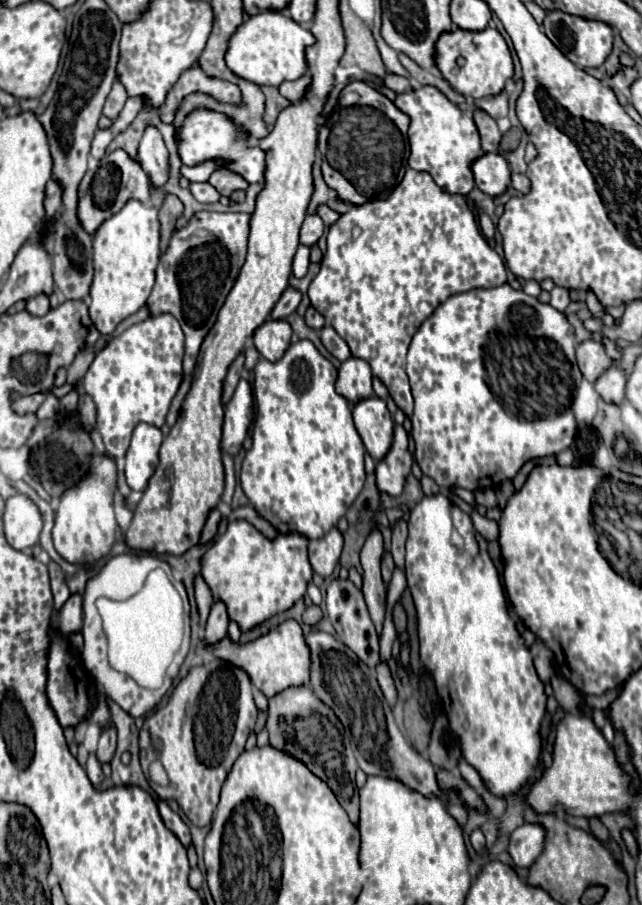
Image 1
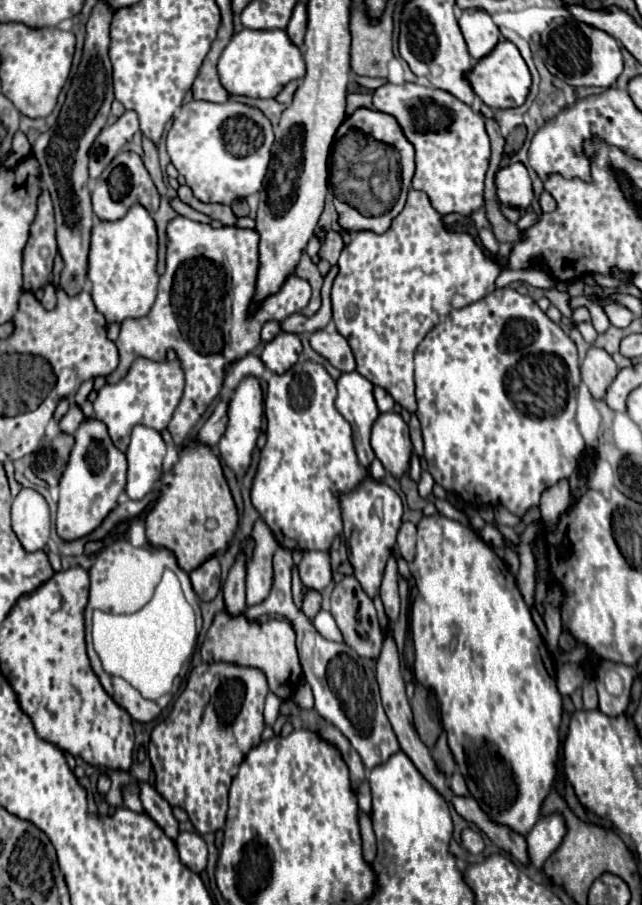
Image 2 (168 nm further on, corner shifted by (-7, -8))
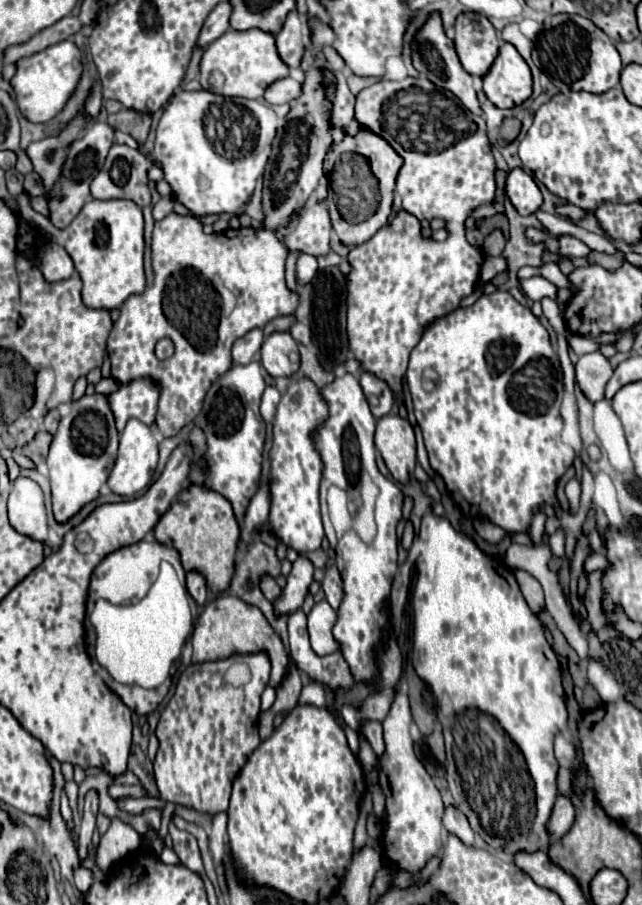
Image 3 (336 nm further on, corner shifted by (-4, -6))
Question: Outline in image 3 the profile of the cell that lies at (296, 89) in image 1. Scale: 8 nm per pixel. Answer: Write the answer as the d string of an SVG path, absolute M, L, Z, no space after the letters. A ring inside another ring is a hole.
M282 78L276 80L272 86L268 86L264 100L268 104L288 104L292 100L296 100L300 96L300 82L296 82L294 78Z

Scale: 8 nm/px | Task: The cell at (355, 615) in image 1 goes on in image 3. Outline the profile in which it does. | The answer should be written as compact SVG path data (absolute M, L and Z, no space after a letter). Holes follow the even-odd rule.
M332 566L332 568L326 570L326 576L324 576L324 580L322 580L322 590L326 592L328 604L330 604L334 610L338 610L338 608L340 608L340 602L342 602L342 598L344 598L344 582L342 582L342 576L340 576L340 572L336 570L336 566Z

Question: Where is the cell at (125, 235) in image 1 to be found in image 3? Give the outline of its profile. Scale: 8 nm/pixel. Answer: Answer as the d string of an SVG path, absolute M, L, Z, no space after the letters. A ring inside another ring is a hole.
M20 194L18 196L20 216L40 230L50 242L56 242L66 248L70 254L82 282L82 300L88 308L96 310L114 310L120 308L128 296L142 294L146 288L146 276L144 276L144 218L142 208L136 206L132 200L112 200L112 202L100 202L90 200L84 204L84 210L64 228L58 230L46 220L42 214L32 210L30 196Z

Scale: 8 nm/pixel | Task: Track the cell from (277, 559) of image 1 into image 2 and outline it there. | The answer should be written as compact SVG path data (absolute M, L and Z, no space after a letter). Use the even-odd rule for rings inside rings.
M263 520L255 522L253 528L255 548L251 558L247 560L247 606L259 604L269 596L271 582L273 582L273 552L277 548L275 536L263 524Z

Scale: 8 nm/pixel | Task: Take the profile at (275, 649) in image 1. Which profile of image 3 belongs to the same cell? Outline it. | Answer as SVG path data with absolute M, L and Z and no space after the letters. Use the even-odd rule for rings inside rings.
M216 596L208 600L208 606L204 614L198 618L192 634L192 662L208 662L208 660L220 660L228 658L232 654L256 654L266 652L270 658L271 672L269 685L278 688L286 670L290 666L288 652L284 648L282 638L274 632L274 628L268 624L264 614L246 602L242 602L238 596Z

